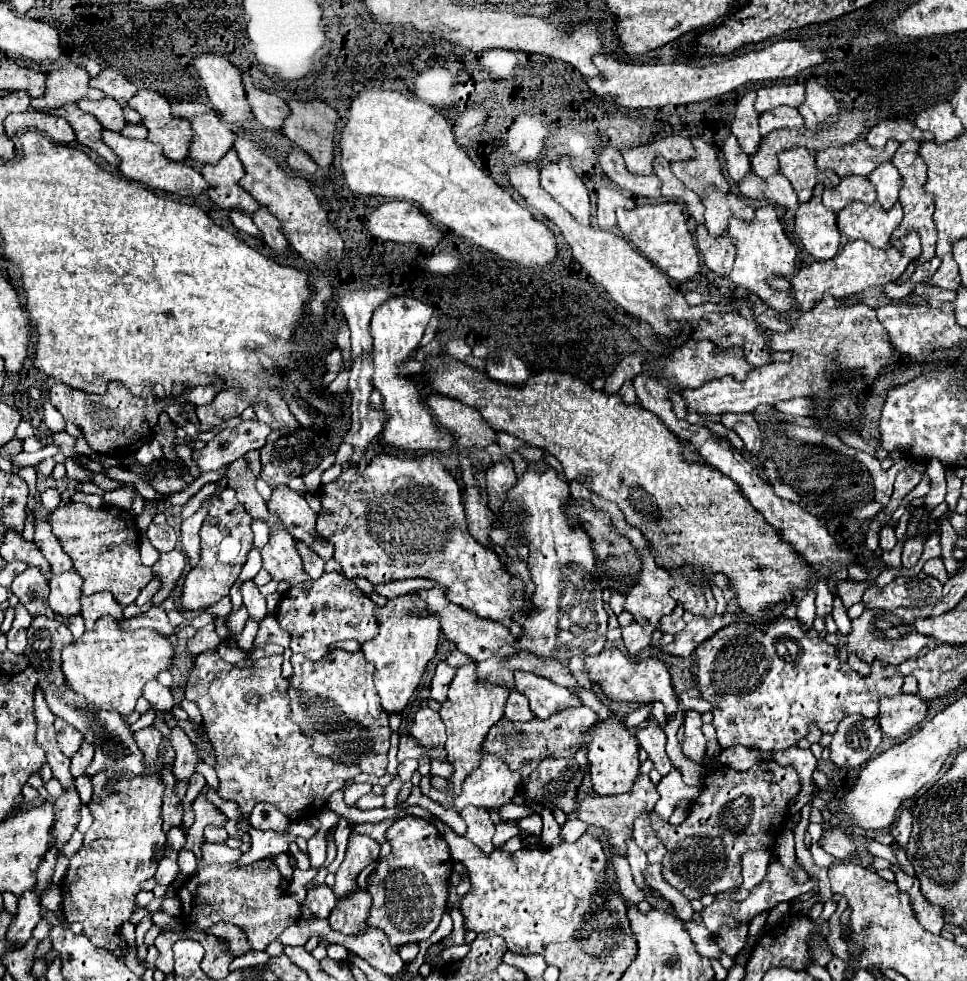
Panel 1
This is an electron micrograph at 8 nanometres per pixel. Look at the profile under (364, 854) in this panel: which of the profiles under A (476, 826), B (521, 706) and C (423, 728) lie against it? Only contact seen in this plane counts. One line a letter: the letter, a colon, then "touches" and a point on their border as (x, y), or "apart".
A: apart
B: apart
C: apart

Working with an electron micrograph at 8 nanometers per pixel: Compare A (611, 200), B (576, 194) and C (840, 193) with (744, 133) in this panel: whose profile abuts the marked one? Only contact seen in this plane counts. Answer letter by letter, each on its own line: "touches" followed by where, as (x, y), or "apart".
A: apart
B: apart
C: apart

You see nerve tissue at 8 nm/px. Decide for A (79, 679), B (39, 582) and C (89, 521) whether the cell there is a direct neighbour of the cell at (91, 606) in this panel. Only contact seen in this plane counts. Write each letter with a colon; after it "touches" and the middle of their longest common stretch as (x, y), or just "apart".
A: touches (98, 619)
B: apart
C: touches (107, 591)

